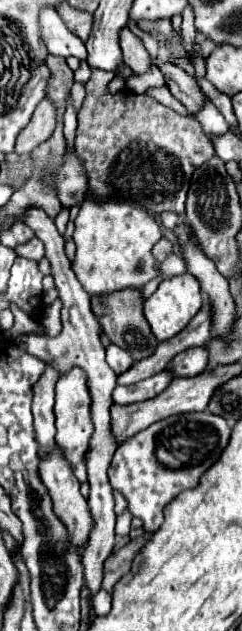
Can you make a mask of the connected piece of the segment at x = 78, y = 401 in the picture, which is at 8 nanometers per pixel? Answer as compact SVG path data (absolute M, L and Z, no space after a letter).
M73 368L71 372L63 374L57 382L57 400L55 400L55 416L57 416L57 434L55 434L55 442L57 446L63 450L63 456L69 460L73 474L79 478L79 482L87 482L87 472L85 472L85 452L87 452L87 444L89 438L93 434L93 424L91 424L91 416L89 416L89 404L91 404L91 396L87 390L87 380L81 368Z

